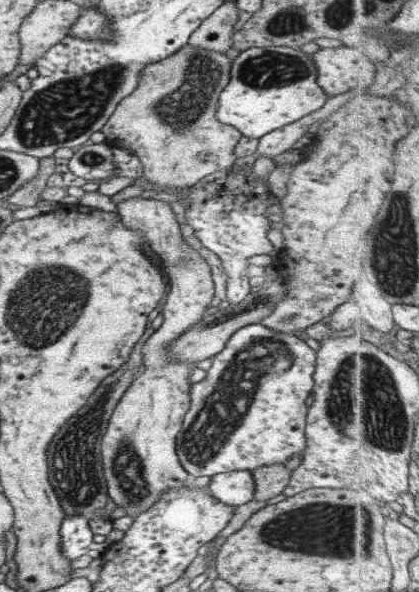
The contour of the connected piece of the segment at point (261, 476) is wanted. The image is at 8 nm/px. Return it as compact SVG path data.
M268 464L268 465L262 465L258 468L254 468L254 470L251 471L251 476L252 476L252 480L254 480L254 495L252 495L252 501L257 501L257 506L258 506L258 501L266 501L267 499L270 499L270 497L274 497L274 495L278 495L279 493L281 493L284 489L284 486L288 483L288 480L290 479L290 470L286 469L286 467L284 466L284 464Z

